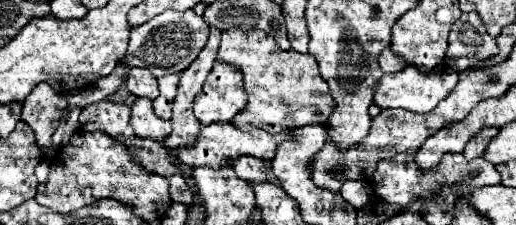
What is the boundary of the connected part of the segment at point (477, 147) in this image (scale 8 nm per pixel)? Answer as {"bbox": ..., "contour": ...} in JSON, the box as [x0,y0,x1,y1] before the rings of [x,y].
{"bbox":[463,128,499,160],"contour":[[[483,128],[481,134],[477,134],[473,140],[469,140],[469,144],[467,144],[465,150],[463,150],[463,156],[465,156],[467,160],[473,160],[473,158],[483,156],[485,148],[489,146],[491,138],[497,136],[497,132],[499,132],[499,128]]]}

